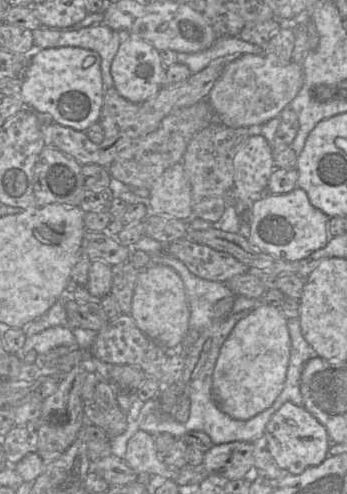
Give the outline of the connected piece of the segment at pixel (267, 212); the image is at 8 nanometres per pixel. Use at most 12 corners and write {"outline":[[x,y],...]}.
{"outline":[[299,187],[255,201],[248,243],[300,261],[328,242],[330,217]]}

